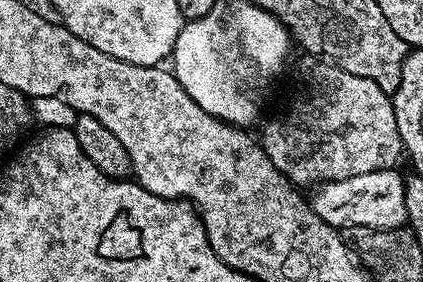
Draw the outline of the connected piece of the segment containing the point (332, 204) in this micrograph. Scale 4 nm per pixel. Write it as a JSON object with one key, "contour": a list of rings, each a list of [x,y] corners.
{"contour":[[[392,168],[365,172],[340,182],[324,182],[314,191],[315,195],[310,195],[309,201],[317,216],[321,216],[325,224],[336,228],[364,226],[378,230],[398,230],[407,221],[404,175],[399,172]]]}

